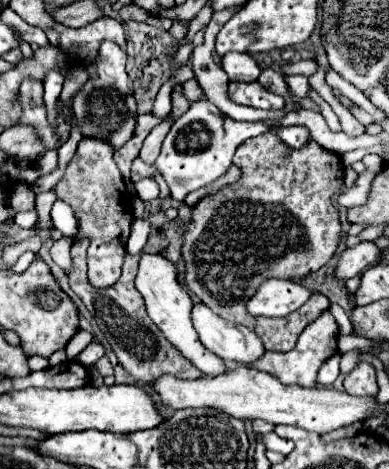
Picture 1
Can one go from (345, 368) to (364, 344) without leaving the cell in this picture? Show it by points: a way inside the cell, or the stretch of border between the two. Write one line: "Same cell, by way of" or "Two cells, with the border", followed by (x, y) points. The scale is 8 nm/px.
Two cells, with the border (341, 354), (348, 353), (352, 350), (359, 350), (359, 352), (362, 353)

